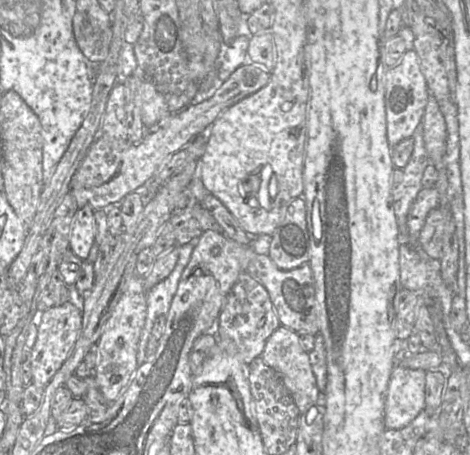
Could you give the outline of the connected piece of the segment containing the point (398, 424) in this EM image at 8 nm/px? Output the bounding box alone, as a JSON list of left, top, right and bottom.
[384,365,426,429]

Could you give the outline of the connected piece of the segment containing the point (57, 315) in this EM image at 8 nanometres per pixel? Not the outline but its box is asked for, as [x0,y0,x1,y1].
[30,298,82,388]

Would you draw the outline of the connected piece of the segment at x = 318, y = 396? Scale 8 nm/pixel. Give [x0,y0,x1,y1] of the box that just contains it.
[261,326,323,412]

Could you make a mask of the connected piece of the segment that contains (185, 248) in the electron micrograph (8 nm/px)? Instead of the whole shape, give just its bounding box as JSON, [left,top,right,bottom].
[138,239,198,367]

